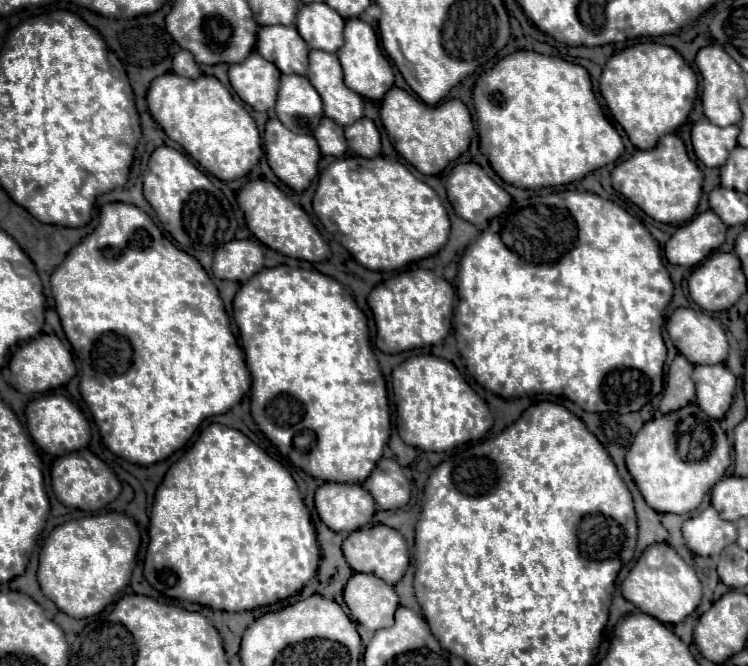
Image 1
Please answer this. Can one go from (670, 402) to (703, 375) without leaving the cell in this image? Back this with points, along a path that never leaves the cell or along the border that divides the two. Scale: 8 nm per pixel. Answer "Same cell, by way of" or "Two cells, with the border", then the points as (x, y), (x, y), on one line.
Two cells, with the border (695, 365), (695, 368), (693, 369), (693, 374), (691, 375), (692, 380), (695, 382), (695, 403)

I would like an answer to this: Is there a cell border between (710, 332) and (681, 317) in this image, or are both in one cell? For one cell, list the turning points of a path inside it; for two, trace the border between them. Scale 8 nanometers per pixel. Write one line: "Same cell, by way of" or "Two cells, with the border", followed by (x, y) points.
Same cell, by way of (696, 324)

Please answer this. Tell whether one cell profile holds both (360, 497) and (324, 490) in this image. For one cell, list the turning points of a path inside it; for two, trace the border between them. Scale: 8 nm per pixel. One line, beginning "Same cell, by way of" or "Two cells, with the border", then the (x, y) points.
Same cell, by way of (334, 489)

